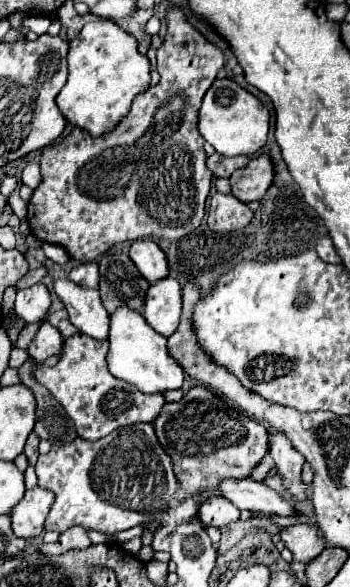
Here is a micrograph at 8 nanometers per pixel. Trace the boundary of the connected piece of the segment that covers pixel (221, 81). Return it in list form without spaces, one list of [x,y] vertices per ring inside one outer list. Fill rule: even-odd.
[[[218,78],[208,88],[200,112],[198,112],[198,130],[206,142],[214,146],[218,154],[226,156],[250,156],[266,144],[270,114],[268,108],[242,86],[238,86],[232,78]]]

